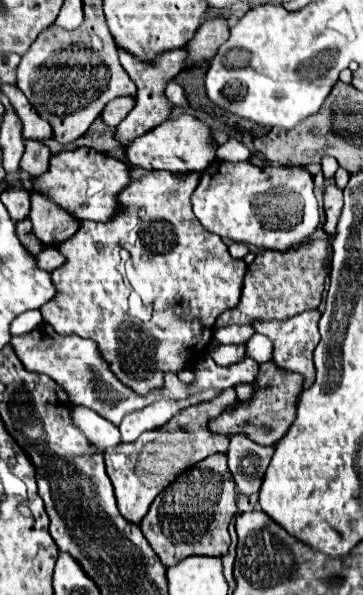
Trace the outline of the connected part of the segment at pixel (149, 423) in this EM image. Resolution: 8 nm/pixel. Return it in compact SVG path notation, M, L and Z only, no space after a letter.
M210 390L210 392L202 392L198 396L186 398L186 400L158 400L138 412L132 412L128 416L124 416L122 424L120 424L120 432L122 432L122 442L134 442L142 432L146 430L156 430L160 426L164 426L174 414L178 414L180 410L194 406L194 404L202 404L202 402L210 402L216 396L220 396L218 390Z

